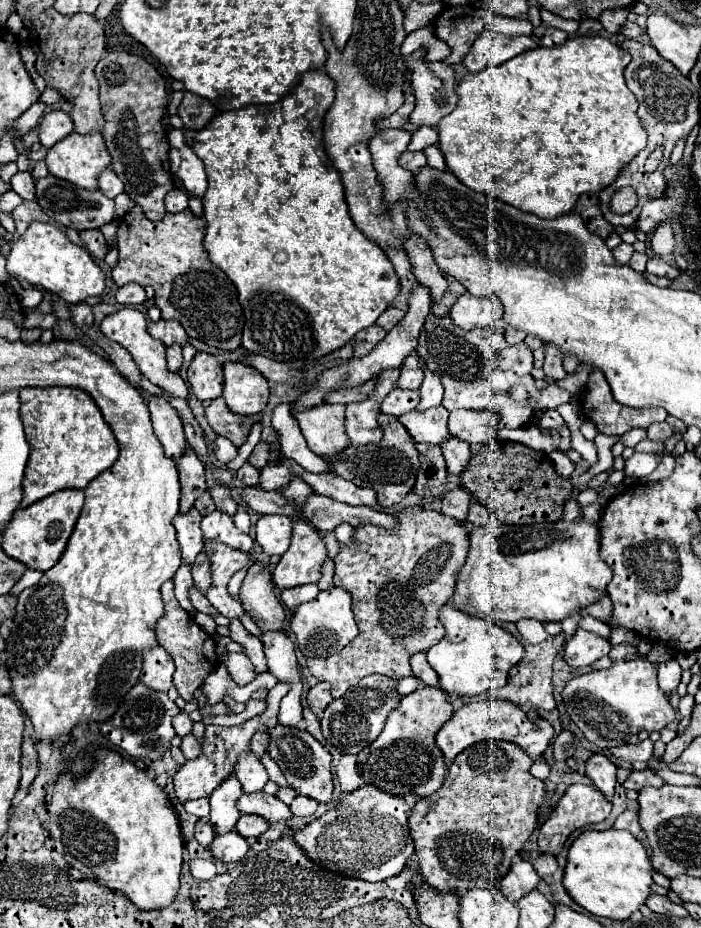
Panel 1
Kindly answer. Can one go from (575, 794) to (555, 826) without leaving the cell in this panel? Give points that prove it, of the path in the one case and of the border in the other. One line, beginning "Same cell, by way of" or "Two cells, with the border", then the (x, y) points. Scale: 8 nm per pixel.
Same cell, by way of (585, 807), (568, 816)

